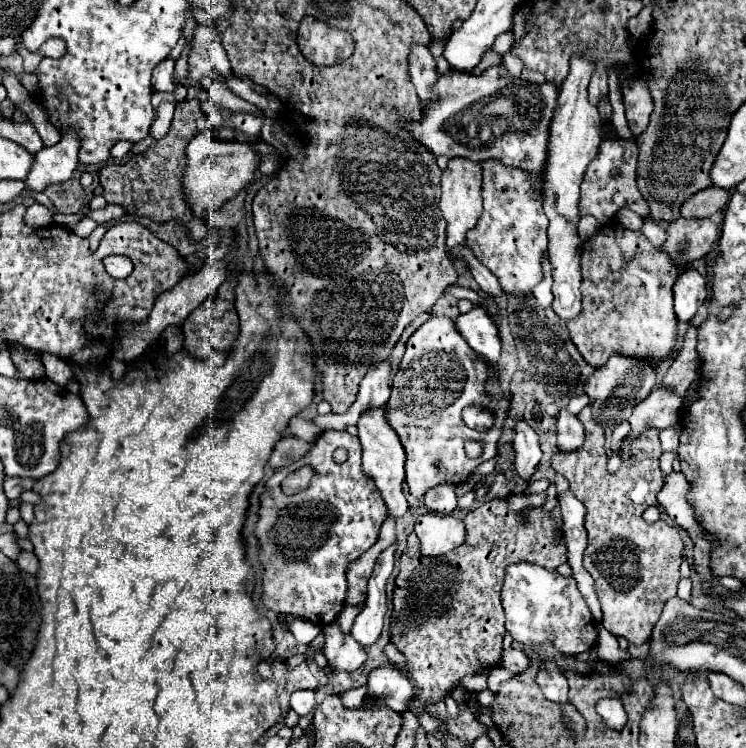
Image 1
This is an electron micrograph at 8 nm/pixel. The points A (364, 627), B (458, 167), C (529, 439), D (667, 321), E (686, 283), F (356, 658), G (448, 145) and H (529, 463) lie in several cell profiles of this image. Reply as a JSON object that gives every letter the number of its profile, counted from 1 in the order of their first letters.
{"A":1,"B":2,"C":3,"D":4,"E":5,"F":6,"G":7,"H":3}

